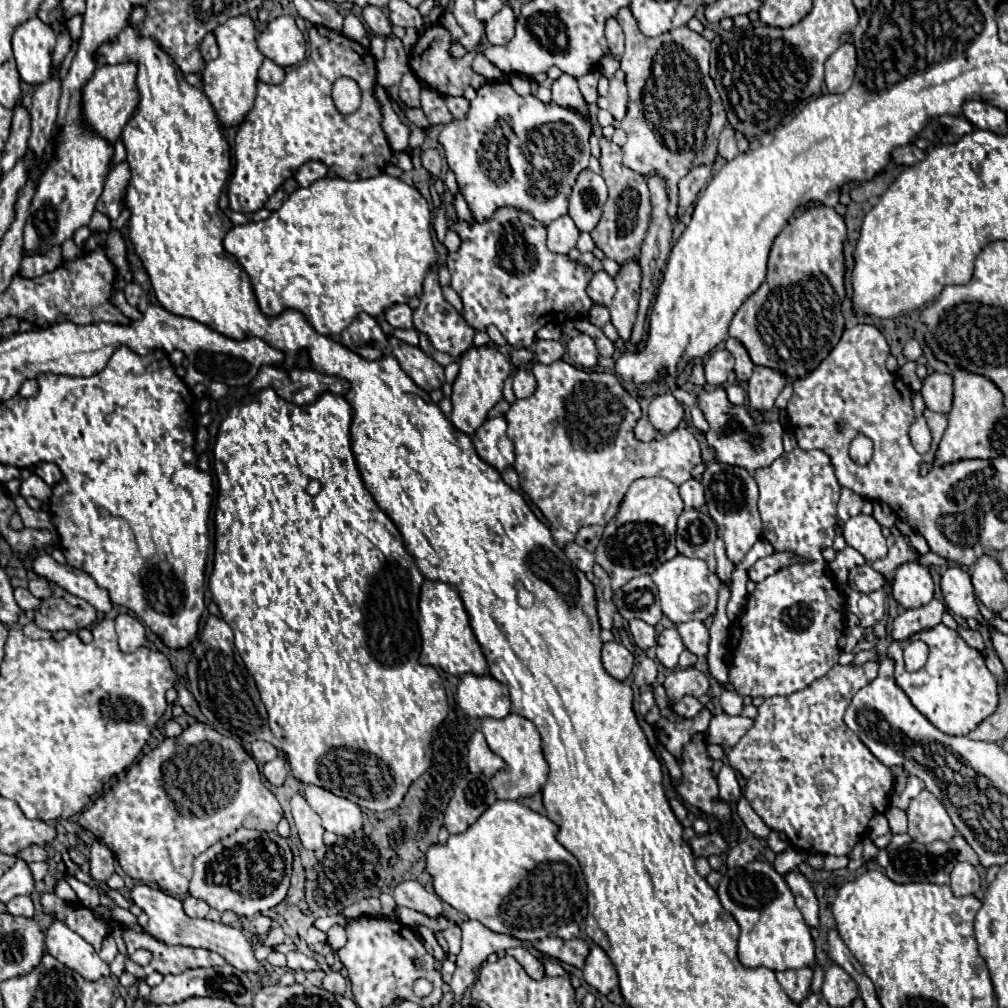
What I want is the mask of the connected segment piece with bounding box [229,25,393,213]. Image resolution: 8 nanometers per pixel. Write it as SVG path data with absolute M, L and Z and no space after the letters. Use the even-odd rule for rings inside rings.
M313 25L309 29L307 63L287 71L285 81L279 85L257 83L255 105L235 137L235 171L229 181L231 209L255 213L307 161L321 161L347 181L381 175L393 151L383 131L381 103L373 97L373 91L375 57L371 51L343 33ZM343 75L355 79L363 93L361 107L351 115L339 113L331 99L331 87Z

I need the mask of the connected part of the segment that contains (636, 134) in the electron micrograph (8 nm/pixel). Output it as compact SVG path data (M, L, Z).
M621 7L615 19L619 21L625 33L625 53L621 59L621 69L627 75L627 89L629 89L629 111L627 117L621 121L621 129L627 135L627 143L623 145L623 165L641 175L649 175L655 171L657 175L667 179L671 189L669 215L675 217L679 209L679 197L677 197L679 179L685 177L693 167L703 163L711 165L715 161L719 133L727 123L723 103L713 85L713 79L709 77L711 43L703 35L691 31L689 27L677 27L675 31L667 31L659 37L647 37L639 31L639 25L635 23L635 17L631 15L629 7Z

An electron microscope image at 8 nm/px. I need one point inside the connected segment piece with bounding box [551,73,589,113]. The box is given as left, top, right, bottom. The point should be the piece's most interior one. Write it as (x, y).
(565, 91)

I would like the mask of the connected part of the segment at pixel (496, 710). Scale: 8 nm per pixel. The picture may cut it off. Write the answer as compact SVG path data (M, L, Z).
M465 673L457 685L457 703L469 717L501 719L511 711L509 689L491 675Z

